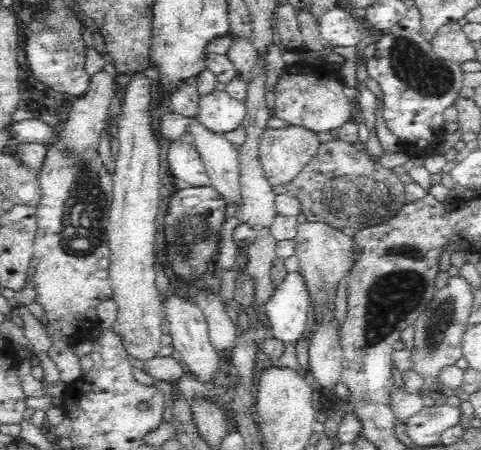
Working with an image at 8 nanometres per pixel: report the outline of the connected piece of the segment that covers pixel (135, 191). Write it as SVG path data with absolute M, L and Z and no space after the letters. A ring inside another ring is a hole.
M143 72L135 73L129 77L129 82L124 85L124 103L122 103L122 115L120 115L120 125L117 133L119 139L119 152L115 158L115 170L113 174L113 199L110 208L106 237L110 249L110 265L108 265L108 276L110 276L110 286L112 286L112 297L118 306L118 313L110 329L121 337L124 350L130 360L140 359L148 361L154 359L162 347L162 330L165 325L162 320L165 315L163 302L159 298L158 288L156 288L156 270L154 262L156 260L154 246L156 245L156 217L160 213L158 203L160 203L159 190L160 181L160 141L156 136L156 131L152 126L153 115L151 114L152 101L152 80L145 76Z

